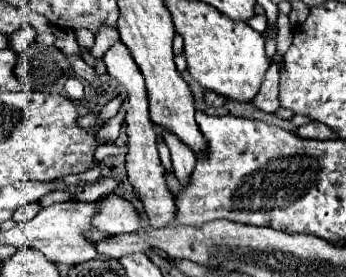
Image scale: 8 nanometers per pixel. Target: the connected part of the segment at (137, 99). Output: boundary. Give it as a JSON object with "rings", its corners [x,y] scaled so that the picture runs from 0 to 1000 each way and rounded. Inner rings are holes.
{"rings":[[[335,152],[306,195],[301,195],[301,231],[312,245],[312,267],[324,282],[341,289],[347,332],[364,339],[358,354],[358,390],[364,390],[364,484],[370,484],[370,556],[364,556],[364,635],[387,679],[393,715],[410,729],[434,816],[439,823],[474,823],[486,809],[503,801],[509,787],[509,736],[503,736],[503,708],[491,693],[491,679],[480,671],[480,614],[462,585],[457,563],[457,527],[451,527],[451,455],[434,433],[428,412],[428,347],[422,347],[422,318],[416,318],[416,289],[410,267],[399,260],[399,238],[387,231],[376,188],[364,181],[364,166],[353,152]]]}

